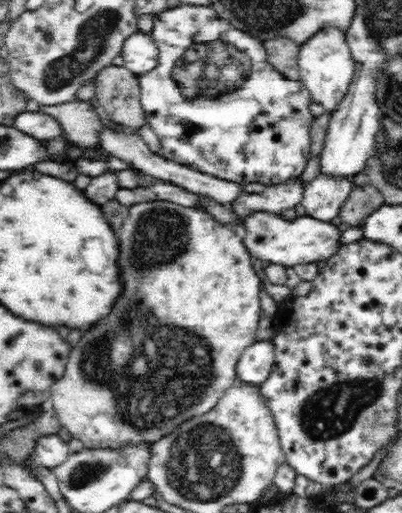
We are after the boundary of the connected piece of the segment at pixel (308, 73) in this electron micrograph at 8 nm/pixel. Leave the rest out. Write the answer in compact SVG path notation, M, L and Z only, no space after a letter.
M325 24L298 46L296 60L300 80L309 90L314 107L319 111L334 112L339 101L343 100L348 92L354 72L354 61L347 43L346 32L333 24Z

